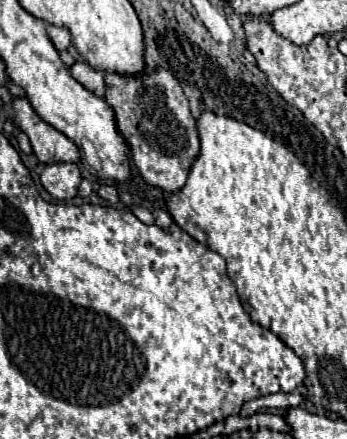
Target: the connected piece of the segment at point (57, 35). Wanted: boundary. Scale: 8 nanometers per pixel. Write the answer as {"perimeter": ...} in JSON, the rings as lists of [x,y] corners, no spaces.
{"perimeter":[[[47,25],[47,35],[49,35],[49,39],[51,39],[51,43],[55,45],[57,51],[65,51],[71,45],[71,35],[65,27]]]}

